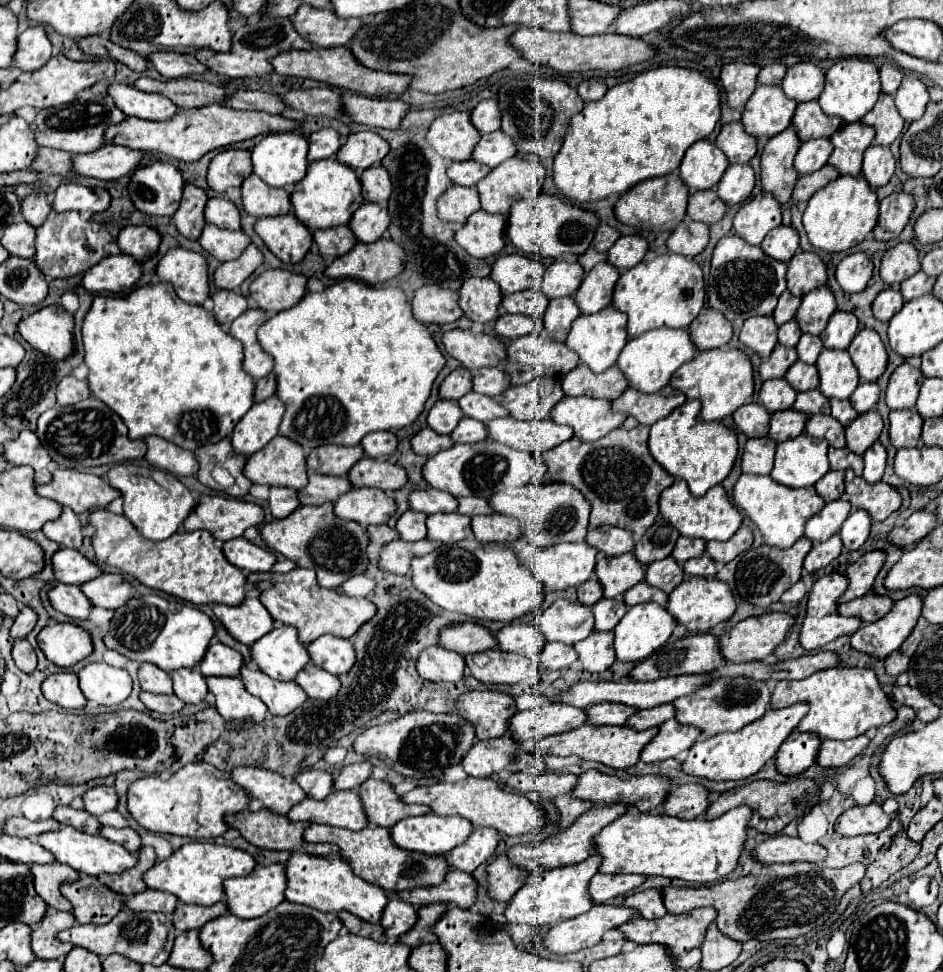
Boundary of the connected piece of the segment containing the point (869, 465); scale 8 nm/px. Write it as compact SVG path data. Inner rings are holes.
M880 442L870 446L870 450L864 452L864 464L864 480L880 482L886 468L886 448Z

